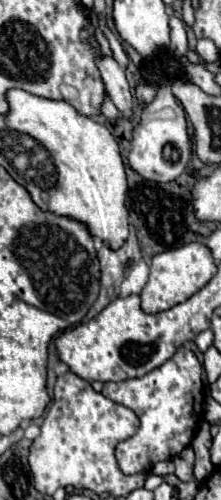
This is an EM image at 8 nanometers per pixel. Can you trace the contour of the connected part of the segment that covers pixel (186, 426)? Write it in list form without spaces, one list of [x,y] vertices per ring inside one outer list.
[[[182,346],[170,360],[146,376],[124,382],[106,382],[102,394],[112,402],[130,408],[140,418],[138,432],[116,446],[116,460],[120,470],[124,474],[150,472],[156,462],[178,456],[184,448],[190,446],[194,438],[198,418],[202,418],[204,410],[202,366],[194,352]]]

